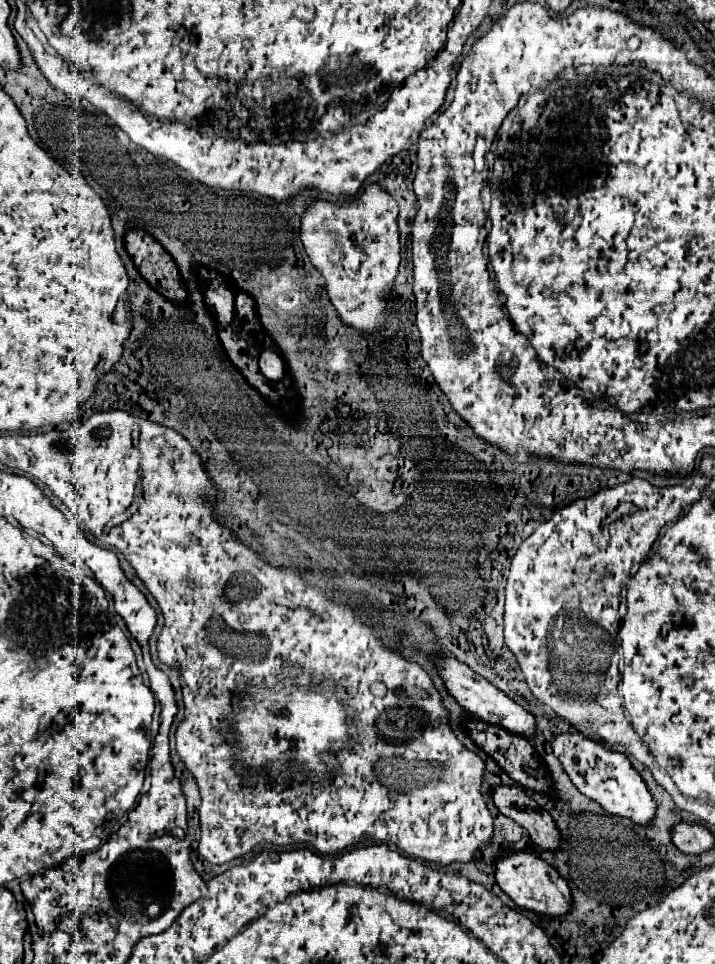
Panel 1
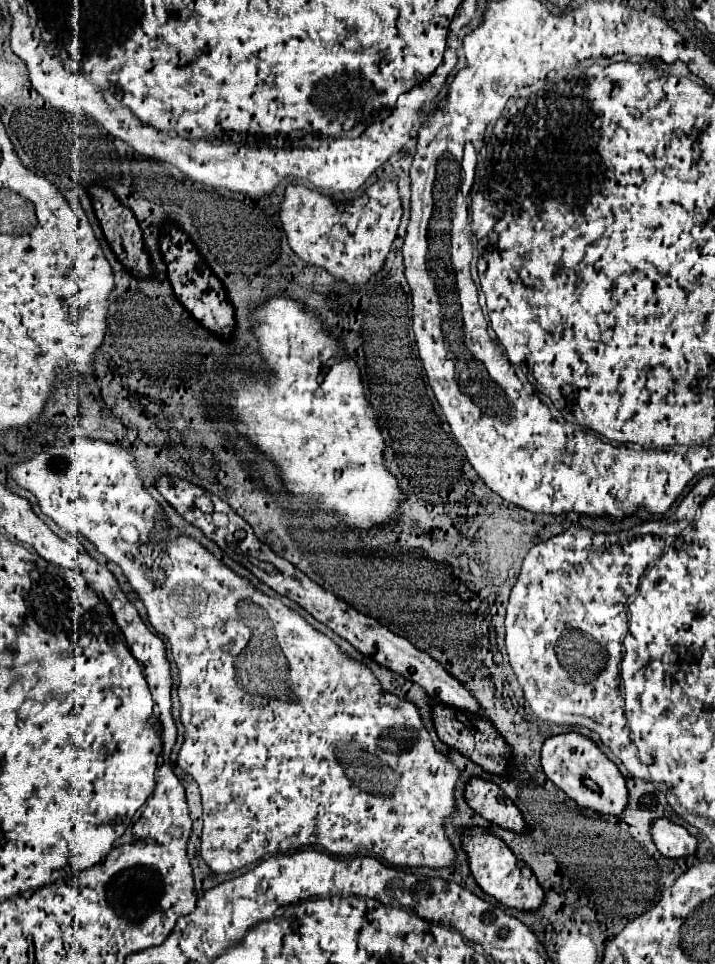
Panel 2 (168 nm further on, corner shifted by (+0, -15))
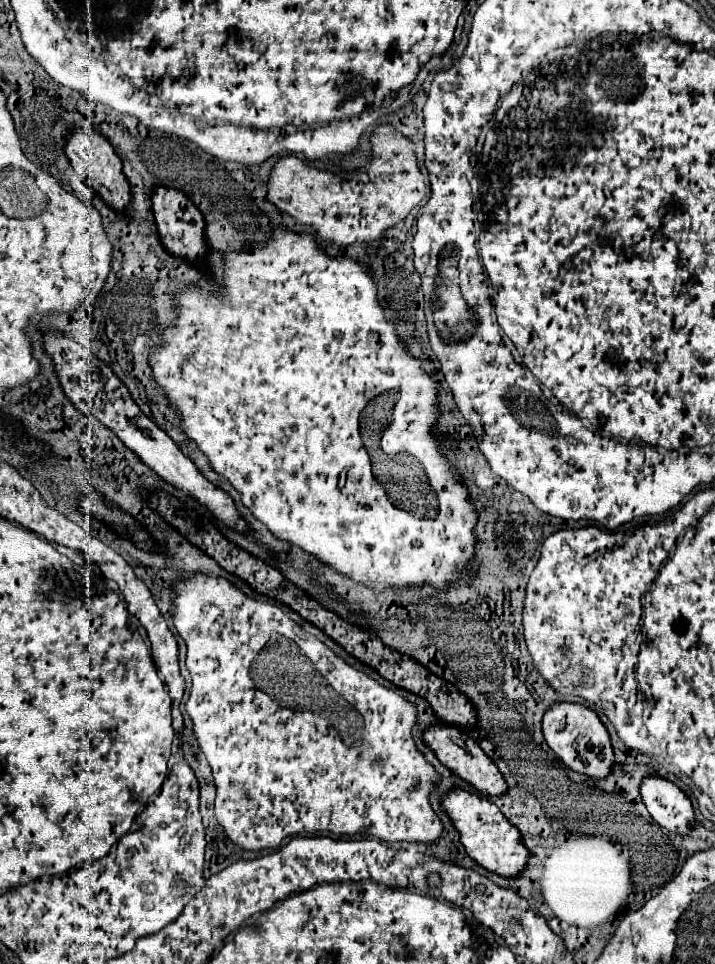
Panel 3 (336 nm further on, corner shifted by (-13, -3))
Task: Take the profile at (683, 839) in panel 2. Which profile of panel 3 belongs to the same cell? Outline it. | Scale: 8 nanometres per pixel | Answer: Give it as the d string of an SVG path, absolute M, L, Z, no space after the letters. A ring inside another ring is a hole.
M649 777L649 779L643 779L641 797L651 817L663 829L677 835L691 833L695 825L693 805L677 785L661 777Z

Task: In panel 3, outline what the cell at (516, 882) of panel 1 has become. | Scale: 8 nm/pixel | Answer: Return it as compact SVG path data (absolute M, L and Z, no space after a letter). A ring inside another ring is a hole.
M455 789L447 797L443 797L443 807L453 819L453 825L461 835L461 843L465 845L465 851L473 861L477 861L487 871L493 871L507 879L515 879L525 871L533 853L521 843L519 829L511 825L509 819L491 801L481 795Z

